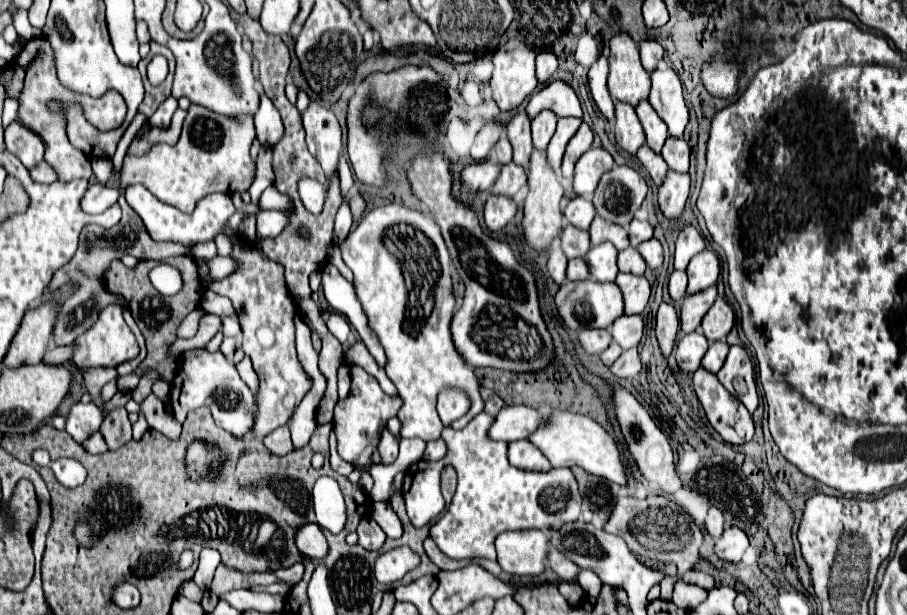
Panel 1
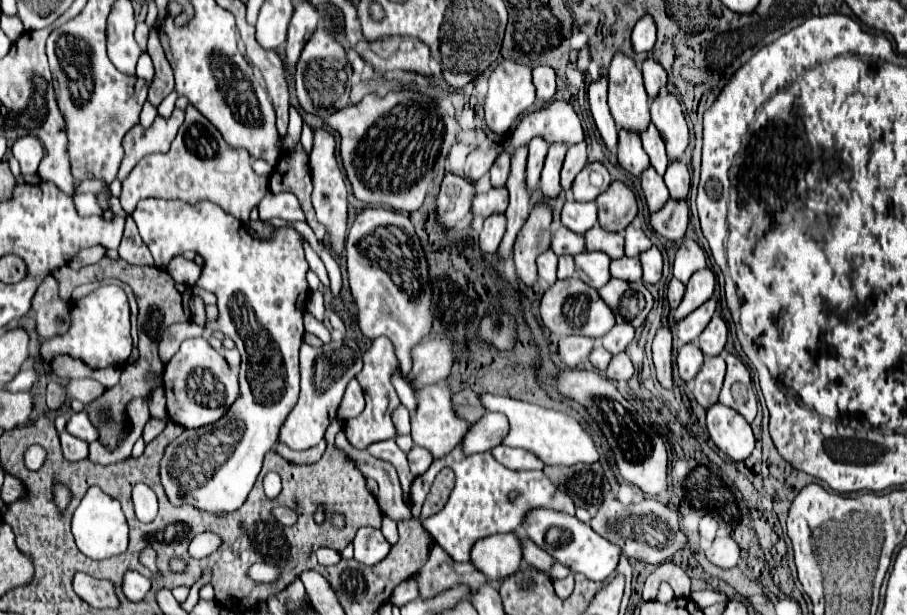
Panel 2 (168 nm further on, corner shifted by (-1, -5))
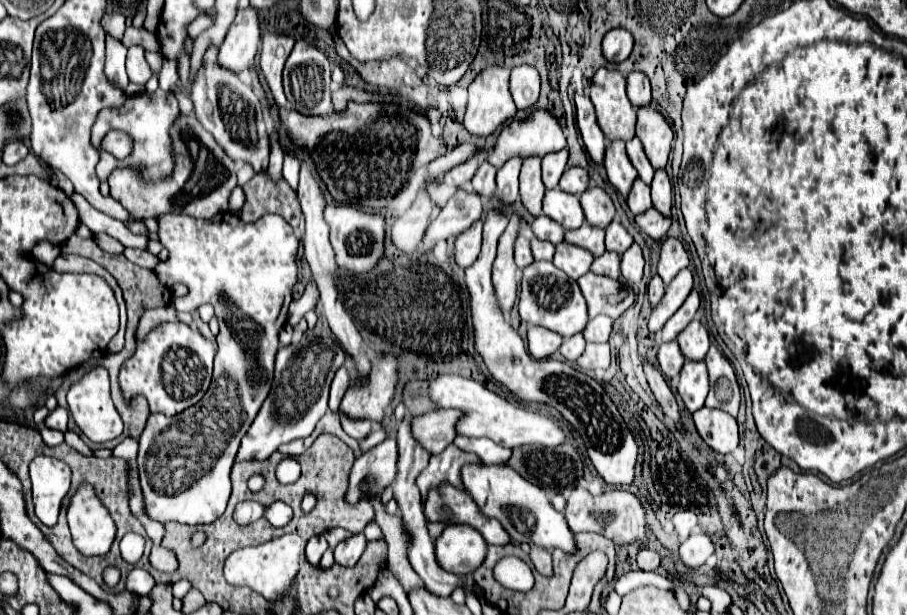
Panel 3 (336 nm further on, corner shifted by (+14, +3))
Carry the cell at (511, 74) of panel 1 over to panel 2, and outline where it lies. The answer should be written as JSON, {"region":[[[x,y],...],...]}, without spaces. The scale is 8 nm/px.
{"region":[[[502,61],[490,75],[488,81],[488,93],[486,93],[486,105],[484,105],[484,113],[486,113],[486,125],[490,131],[498,133],[498,135],[506,135],[510,131],[510,127],[514,125],[514,121],[528,111],[536,101],[534,95],[534,85],[532,85],[532,71],[526,65],[518,65],[514,61]]]}

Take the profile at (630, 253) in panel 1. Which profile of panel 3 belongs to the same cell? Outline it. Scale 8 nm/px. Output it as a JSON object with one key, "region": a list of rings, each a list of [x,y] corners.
{"region":[[[605,251],[603,255],[599,255],[599,257],[593,261],[591,271],[597,273],[597,275],[605,275],[605,277],[619,279],[619,277],[621,277],[619,265],[621,265],[621,255],[617,255],[617,253],[613,253],[613,251]]]}

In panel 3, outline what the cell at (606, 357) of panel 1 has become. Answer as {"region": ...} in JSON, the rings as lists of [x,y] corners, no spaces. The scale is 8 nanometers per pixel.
{"region":[[[581,333],[565,339],[565,343],[561,345],[561,355],[567,359],[567,361],[577,361],[581,357],[581,353],[585,351],[585,339]]]}

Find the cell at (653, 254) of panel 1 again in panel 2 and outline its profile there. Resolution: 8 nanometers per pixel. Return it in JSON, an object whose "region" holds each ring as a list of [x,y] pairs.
{"region":[[[650,247],[648,251],[644,251],[640,255],[642,261],[642,281],[656,285],[662,277],[662,253],[658,251],[658,247]]]}

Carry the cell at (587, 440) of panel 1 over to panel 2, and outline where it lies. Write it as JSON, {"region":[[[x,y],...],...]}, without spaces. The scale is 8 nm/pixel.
{"region":[[[480,393],[478,399],[486,411],[498,411],[508,417],[510,429],[508,429],[508,435],[504,437],[502,445],[526,449],[526,451],[534,453],[536,457],[540,457],[540,461],[544,461],[544,465],[574,465],[574,463],[598,461],[598,451],[594,447],[592,437],[570,415],[564,415],[554,409],[544,409],[534,403],[516,401],[512,397],[492,395],[492,393]]]}

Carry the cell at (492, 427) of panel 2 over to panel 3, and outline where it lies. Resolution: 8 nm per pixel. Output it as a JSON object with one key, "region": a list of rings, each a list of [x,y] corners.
{"region":[[[439,409],[413,417],[413,435],[431,455],[441,453],[457,437],[457,423],[463,415],[459,409]]]}

